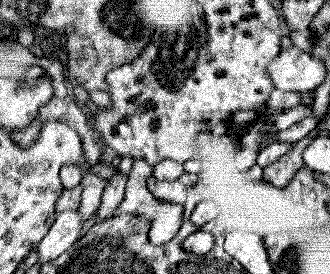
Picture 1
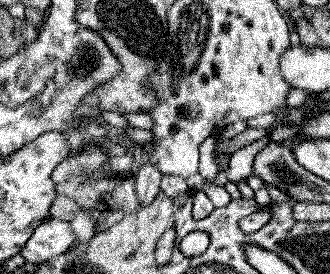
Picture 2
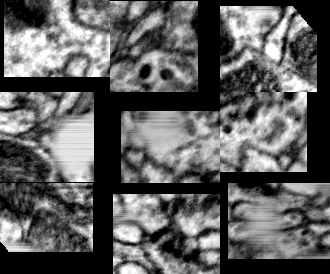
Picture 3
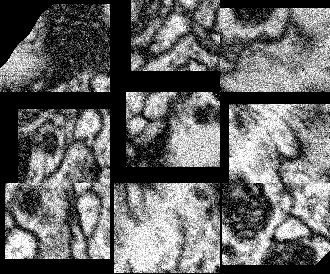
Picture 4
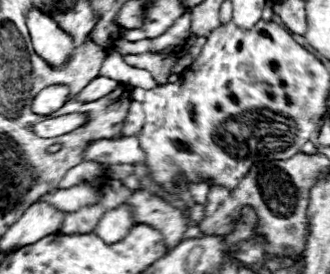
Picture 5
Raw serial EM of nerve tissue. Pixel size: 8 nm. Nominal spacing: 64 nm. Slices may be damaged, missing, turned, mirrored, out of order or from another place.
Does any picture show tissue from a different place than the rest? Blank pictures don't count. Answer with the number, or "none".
none

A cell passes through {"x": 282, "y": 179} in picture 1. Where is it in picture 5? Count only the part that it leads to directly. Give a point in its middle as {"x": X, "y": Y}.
{"x": 129, "y": 15}

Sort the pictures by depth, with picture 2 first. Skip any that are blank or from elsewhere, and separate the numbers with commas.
2, 5, 1, 3, 4

